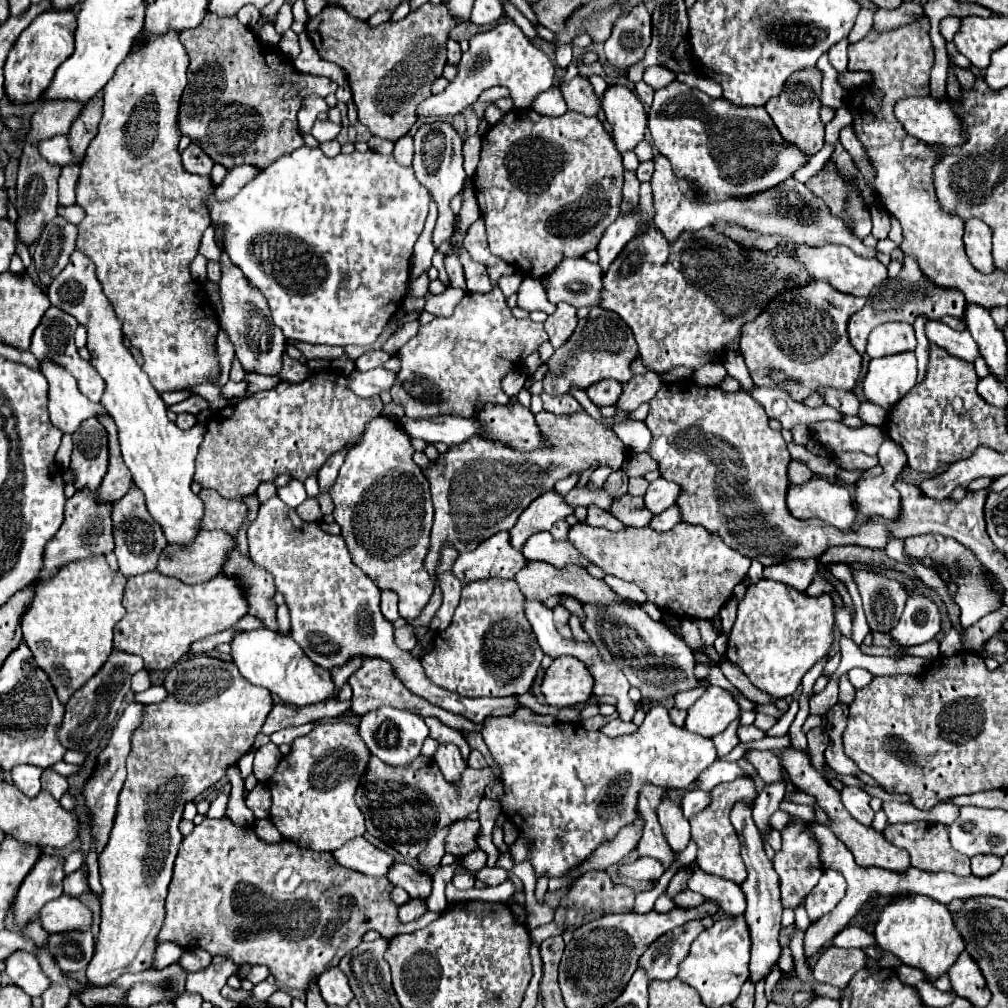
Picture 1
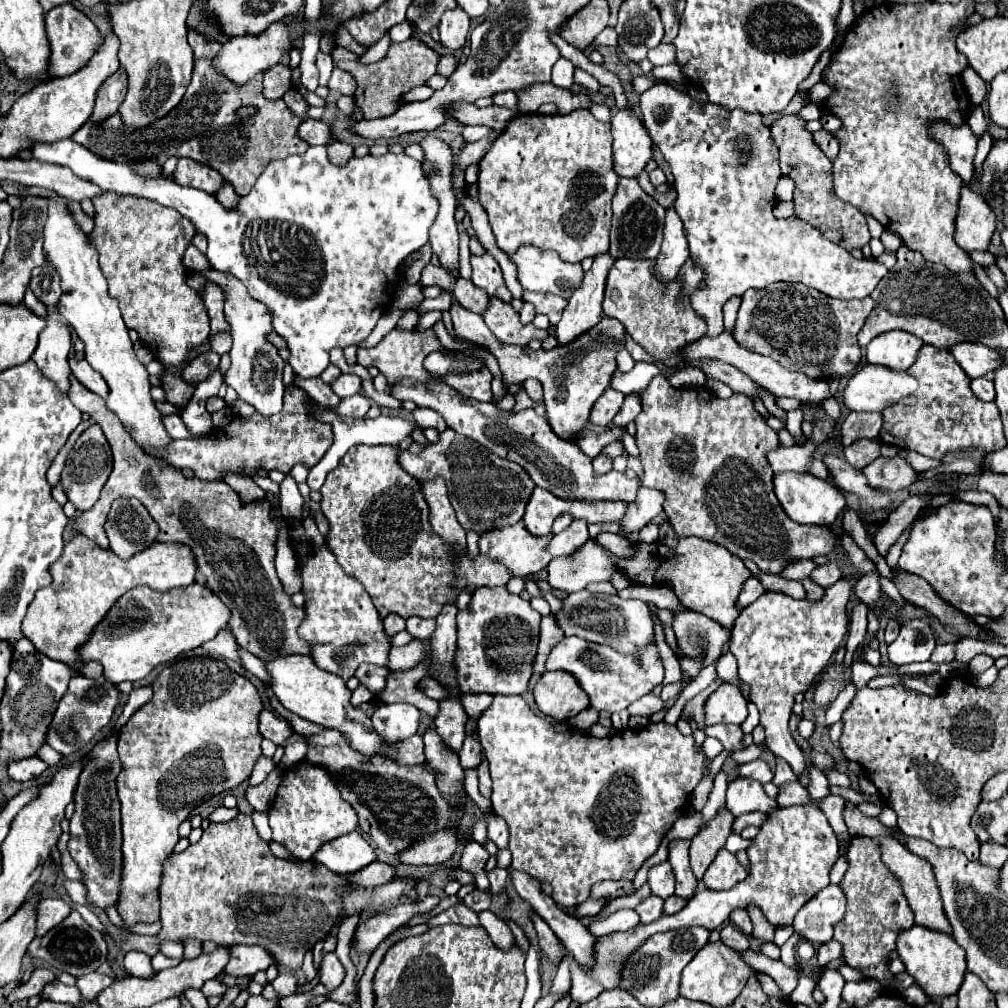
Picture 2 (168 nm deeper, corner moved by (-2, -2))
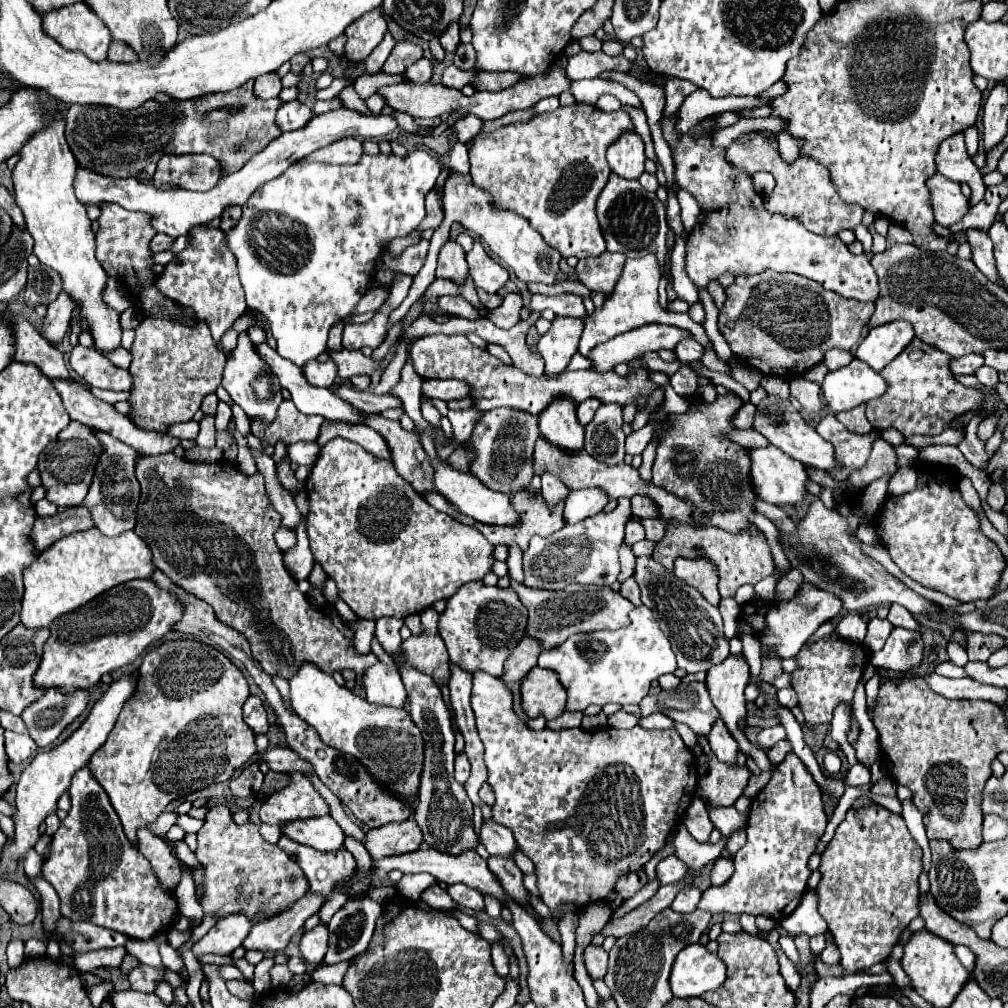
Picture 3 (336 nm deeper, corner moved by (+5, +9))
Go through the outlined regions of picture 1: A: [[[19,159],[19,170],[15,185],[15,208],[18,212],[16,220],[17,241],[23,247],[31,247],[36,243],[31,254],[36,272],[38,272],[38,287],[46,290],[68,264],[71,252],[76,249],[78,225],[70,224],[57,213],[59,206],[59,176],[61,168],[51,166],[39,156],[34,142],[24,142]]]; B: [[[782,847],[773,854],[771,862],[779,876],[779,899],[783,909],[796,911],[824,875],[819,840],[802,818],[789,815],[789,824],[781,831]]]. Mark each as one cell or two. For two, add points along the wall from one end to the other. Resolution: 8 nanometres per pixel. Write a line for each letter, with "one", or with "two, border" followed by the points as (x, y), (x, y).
A: two, border (57, 213), (43, 228), (36, 243)
B: one

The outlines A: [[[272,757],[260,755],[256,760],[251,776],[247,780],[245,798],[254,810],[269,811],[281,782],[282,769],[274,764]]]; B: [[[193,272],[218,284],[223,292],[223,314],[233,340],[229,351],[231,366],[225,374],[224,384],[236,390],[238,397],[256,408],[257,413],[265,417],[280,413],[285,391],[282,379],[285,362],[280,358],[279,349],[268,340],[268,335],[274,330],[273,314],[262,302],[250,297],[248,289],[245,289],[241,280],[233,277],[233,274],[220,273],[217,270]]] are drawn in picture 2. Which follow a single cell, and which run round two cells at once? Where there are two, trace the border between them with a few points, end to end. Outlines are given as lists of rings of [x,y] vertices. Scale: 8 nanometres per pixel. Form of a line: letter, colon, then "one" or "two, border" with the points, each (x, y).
A: two, border (277, 768), (260, 783), (248, 785)
B: one

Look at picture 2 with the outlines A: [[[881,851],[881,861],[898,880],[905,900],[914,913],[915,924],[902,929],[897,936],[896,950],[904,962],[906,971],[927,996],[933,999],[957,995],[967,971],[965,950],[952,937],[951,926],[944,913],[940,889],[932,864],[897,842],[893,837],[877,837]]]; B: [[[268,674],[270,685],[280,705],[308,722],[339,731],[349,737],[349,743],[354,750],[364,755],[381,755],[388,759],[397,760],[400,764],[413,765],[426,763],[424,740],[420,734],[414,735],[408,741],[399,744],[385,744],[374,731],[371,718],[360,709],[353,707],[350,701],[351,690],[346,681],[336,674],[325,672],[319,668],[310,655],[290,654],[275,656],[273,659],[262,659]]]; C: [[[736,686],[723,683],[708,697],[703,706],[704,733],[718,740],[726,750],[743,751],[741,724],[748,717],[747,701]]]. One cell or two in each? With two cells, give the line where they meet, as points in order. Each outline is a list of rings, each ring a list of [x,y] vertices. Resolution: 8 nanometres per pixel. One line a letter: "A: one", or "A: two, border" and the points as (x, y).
A: two, border (915, 924), (938, 929), (950, 934)
B: one
C: two, border (740, 725), (721, 722), (703, 727)

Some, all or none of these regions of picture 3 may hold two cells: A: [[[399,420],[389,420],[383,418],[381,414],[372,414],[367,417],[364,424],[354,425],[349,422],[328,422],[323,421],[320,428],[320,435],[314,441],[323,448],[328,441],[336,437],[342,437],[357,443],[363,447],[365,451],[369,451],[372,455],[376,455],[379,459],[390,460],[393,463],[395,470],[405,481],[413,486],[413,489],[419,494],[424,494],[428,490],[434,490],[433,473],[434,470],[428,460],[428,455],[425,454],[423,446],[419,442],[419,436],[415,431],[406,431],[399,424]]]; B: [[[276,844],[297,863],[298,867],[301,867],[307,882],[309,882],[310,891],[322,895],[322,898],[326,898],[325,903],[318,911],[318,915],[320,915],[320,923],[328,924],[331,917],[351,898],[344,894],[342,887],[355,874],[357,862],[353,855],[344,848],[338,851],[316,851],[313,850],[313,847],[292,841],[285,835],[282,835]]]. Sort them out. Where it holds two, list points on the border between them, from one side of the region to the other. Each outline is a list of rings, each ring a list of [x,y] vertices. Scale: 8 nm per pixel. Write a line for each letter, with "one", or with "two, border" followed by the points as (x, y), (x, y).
A: two, border (363, 425), (370, 426), (382, 436), (390, 453), (390, 459)
B: one

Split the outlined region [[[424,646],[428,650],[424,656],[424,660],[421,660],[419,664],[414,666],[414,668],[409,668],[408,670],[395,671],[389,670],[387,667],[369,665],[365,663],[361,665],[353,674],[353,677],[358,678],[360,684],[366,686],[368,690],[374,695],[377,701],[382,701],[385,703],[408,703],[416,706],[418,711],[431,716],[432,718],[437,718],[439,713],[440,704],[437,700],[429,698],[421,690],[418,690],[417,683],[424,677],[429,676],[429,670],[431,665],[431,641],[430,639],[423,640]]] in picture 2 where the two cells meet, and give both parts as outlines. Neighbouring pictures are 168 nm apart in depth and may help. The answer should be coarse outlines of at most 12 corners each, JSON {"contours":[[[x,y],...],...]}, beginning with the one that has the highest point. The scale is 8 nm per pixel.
{"contours":[[[431,641],[419,664],[408,670],[390,670],[377,701],[408,703],[437,718],[440,704],[417,683],[429,676]],[[365,663],[353,677],[376,698],[387,685],[387,667]]]}

